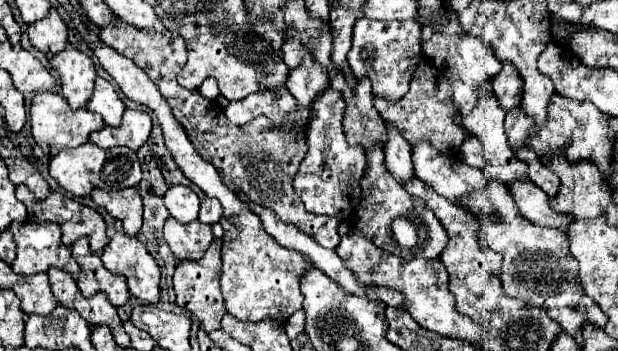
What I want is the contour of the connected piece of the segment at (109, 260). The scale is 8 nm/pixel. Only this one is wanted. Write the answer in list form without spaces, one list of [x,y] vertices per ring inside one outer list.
[[[122,221],[114,223],[114,235],[102,251],[102,263],[108,271],[120,273],[120,275],[126,277],[128,289],[134,297],[138,297],[146,303],[158,303],[158,299],[160,299],[160,267],[158,267],[156,259],[148,253],[148,249],[144,247],[142,241],[124,233]]]

